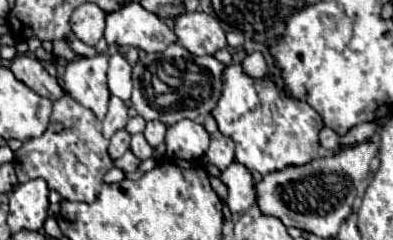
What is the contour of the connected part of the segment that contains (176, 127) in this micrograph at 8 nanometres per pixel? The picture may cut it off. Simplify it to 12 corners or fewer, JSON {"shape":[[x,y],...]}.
{"shape":[[180,120],[166,132],[168,156],[198,160],[210,134],[194,120]]}

